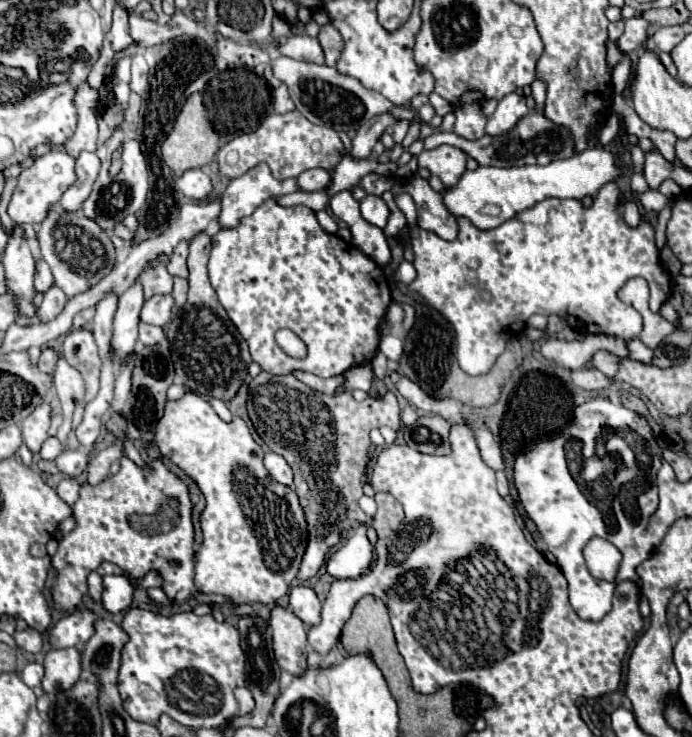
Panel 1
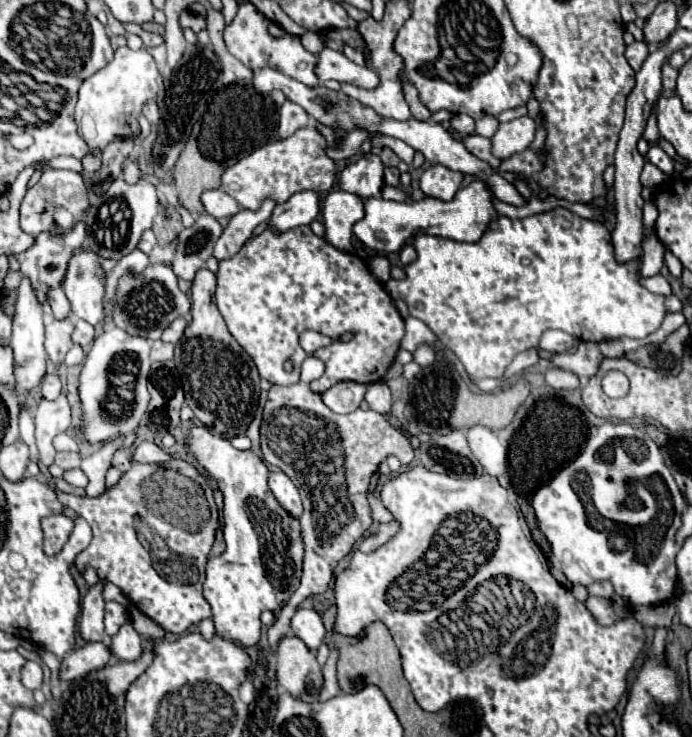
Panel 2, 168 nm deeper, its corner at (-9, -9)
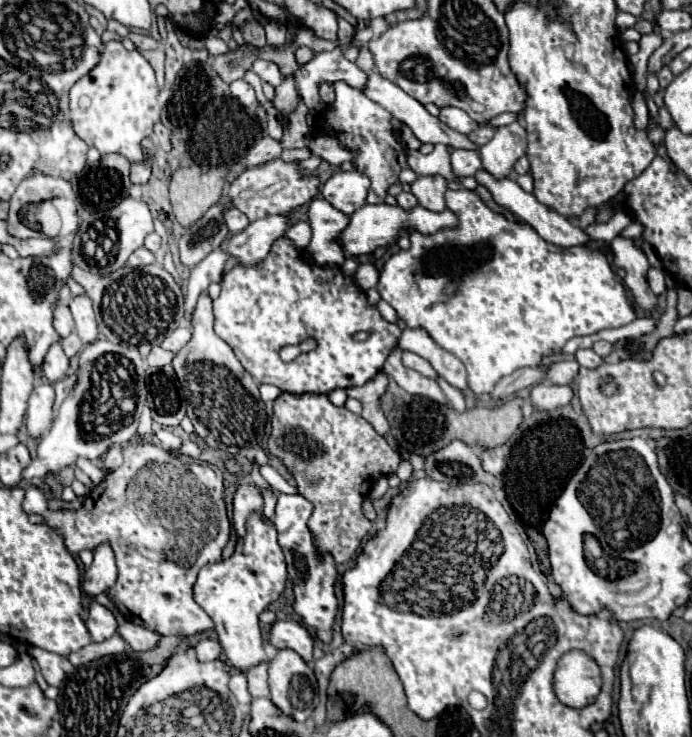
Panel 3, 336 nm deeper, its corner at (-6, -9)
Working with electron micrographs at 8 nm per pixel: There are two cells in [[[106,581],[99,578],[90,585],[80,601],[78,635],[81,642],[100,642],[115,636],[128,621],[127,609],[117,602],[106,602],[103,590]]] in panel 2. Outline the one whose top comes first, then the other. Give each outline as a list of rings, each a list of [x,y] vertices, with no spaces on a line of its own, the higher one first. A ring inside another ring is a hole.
[[[99,578],[90,585],[80,601],[80,617],[78,619],[78,635],[81,642],[100,642],[107,640],[104,629],[104,609],[106,600],[103,590],[106,581]]]
[[[106,602],[104,609],[104,629],[107,639],[115,636],[117,631],[128,621],[127,609],[117,602]]]

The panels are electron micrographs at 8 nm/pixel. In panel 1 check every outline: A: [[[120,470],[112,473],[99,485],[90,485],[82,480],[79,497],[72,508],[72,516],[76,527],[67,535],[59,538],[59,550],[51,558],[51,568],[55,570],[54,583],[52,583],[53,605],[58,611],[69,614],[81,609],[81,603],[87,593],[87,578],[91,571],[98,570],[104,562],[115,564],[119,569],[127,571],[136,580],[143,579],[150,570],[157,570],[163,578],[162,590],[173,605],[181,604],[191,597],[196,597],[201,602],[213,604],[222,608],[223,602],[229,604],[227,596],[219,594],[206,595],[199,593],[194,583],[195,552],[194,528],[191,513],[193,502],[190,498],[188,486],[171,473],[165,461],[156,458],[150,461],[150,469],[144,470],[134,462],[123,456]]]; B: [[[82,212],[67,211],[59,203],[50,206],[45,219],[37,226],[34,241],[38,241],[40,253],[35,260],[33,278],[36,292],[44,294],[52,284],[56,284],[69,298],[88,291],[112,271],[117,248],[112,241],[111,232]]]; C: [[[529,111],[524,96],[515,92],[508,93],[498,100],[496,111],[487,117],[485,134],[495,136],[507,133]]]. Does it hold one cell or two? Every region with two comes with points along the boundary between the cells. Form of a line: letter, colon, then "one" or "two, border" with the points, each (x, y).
A: one
B: two, border (38, 256), (48, 265), (54, 283)
C: one

